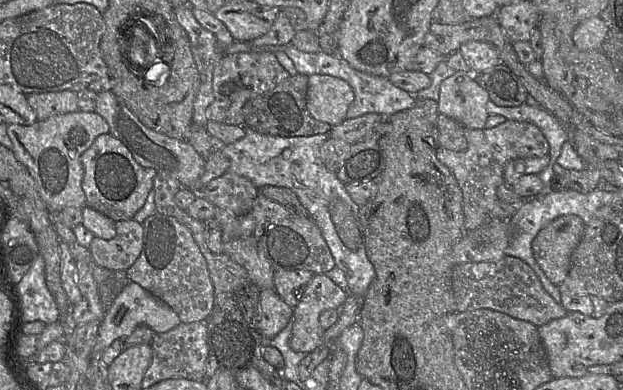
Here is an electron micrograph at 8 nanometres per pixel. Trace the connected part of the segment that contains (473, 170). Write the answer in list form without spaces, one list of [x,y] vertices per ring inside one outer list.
[[[506,120],[491,129],[464,128],[467,148],[452,151],[438,146],[436,158],[449,168],[455,176],[463,195],[465,216],[488,216],[497,198],[497,187],[504,180],[508,162],[519,158],[543,157],[549,155],[549,143],[541,130],[532,123]]]

